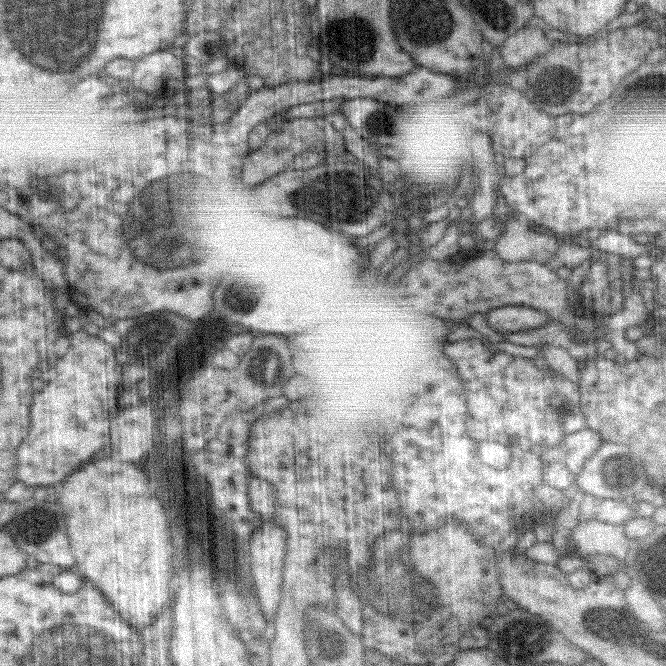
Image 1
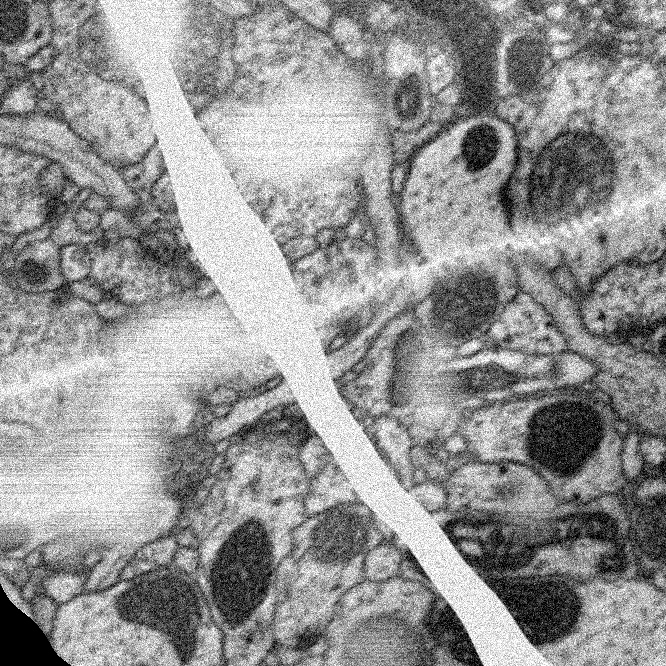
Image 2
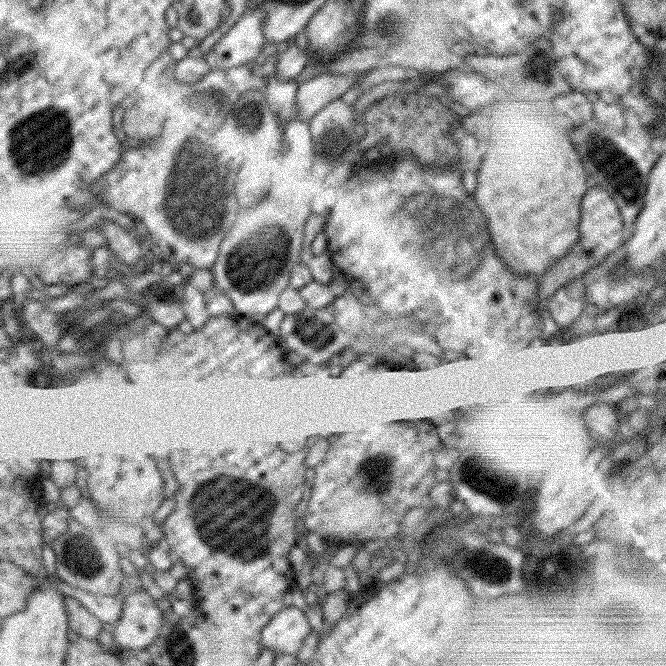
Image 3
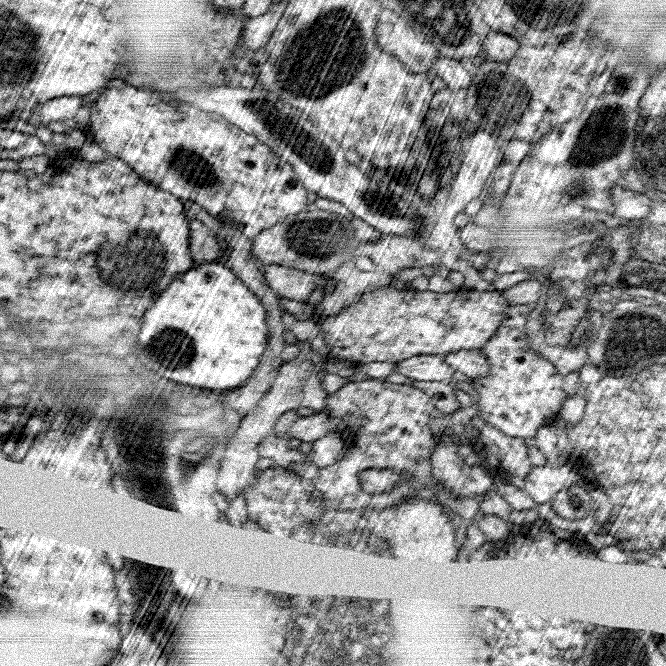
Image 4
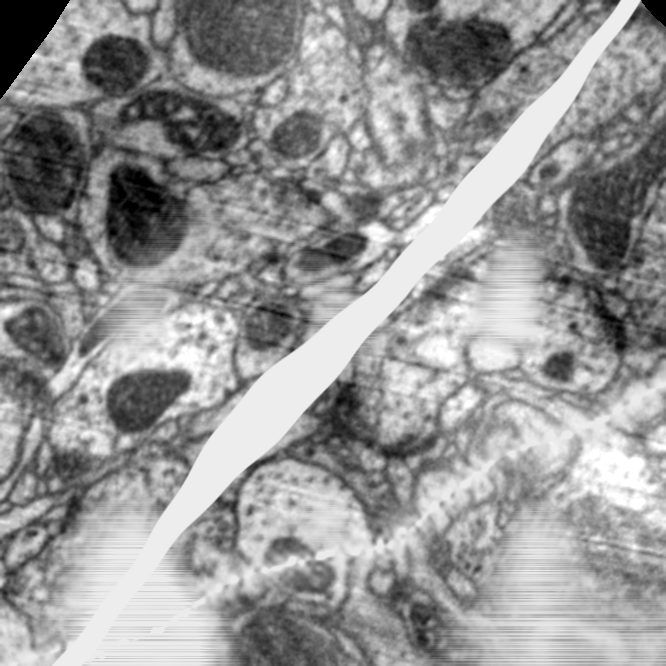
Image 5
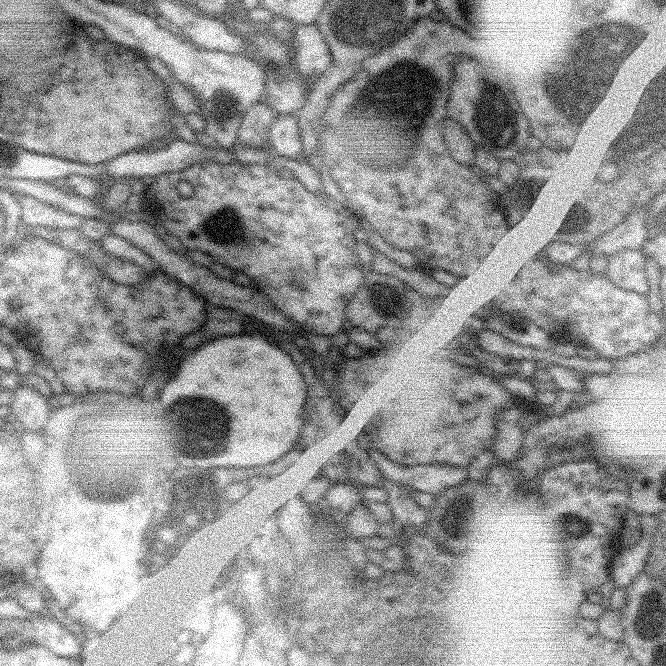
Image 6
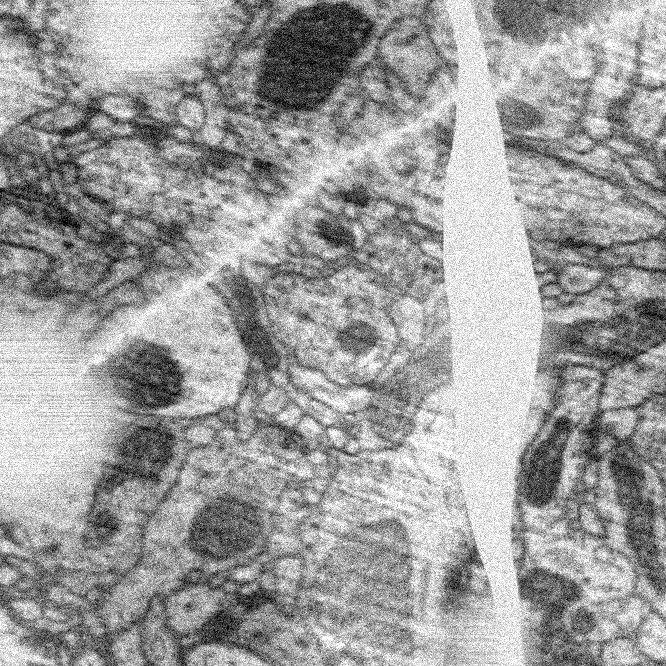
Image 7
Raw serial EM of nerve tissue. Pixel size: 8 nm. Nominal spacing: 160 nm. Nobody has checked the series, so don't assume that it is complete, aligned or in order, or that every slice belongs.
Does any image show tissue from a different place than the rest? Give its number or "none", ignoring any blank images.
3

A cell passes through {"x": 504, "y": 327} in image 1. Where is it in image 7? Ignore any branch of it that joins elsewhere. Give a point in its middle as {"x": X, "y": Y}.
{"x": 343, "y": 400}

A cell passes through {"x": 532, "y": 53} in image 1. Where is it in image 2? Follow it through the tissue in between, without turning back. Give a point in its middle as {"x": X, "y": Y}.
{"x": 380, "y": 563}

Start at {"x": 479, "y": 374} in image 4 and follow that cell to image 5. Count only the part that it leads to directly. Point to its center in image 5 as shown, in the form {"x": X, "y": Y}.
{"x": 488, "y": 353}

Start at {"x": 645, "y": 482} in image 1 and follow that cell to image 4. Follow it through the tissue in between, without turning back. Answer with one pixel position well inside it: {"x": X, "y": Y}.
{"x": 573, "y": 504}

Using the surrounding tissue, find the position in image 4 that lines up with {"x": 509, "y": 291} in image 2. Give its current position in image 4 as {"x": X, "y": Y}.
{"x": 256, "y": 225}

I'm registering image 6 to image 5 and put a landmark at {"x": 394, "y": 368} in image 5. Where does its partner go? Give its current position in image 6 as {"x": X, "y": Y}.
{"x": 442, "y": 402}

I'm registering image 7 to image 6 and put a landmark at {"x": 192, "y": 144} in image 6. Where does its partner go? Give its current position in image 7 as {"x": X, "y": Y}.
{"x": 97, "y": 110}

